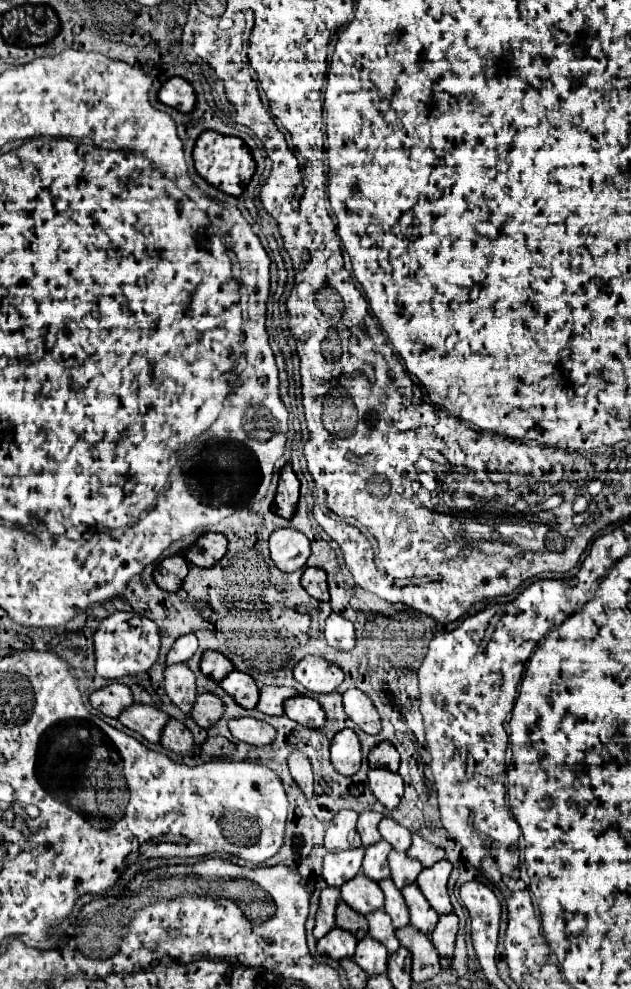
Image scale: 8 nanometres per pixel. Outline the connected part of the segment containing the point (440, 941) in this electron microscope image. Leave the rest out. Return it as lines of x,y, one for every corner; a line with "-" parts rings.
442,914
436,928
434,928
434,934
432,934
432,944
438,950
442,968
450,966
456,932
458,932
458,916
456,914

